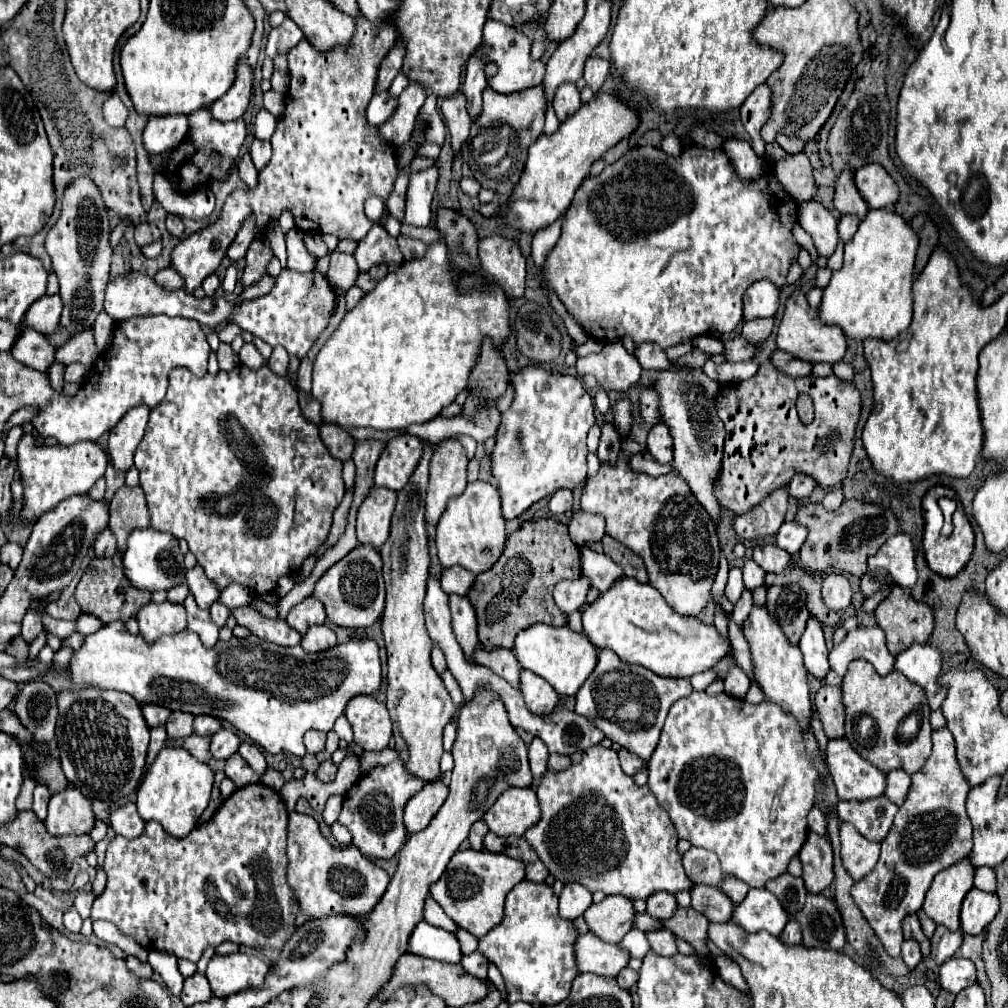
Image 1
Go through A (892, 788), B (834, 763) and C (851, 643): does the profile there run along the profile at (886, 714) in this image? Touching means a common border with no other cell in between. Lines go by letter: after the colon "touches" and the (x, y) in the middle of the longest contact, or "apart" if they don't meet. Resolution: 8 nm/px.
A: touches (901, 770)
B: touches (863, 757)
C: touches (867, 662)

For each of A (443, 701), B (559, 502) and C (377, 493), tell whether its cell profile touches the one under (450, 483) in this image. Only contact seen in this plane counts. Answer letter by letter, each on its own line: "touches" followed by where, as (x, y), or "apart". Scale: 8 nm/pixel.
A: touches (427, 483)
B: apart
C: apart

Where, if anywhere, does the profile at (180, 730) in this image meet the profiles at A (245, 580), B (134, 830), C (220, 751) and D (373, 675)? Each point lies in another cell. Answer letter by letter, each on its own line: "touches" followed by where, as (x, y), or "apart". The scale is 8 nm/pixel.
A: apart
B: apart
C: apart
D: touches (183, 711)

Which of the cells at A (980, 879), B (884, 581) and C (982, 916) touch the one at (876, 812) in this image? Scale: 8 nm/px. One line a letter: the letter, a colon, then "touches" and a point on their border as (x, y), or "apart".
A: apart
B: apart
C: apart

